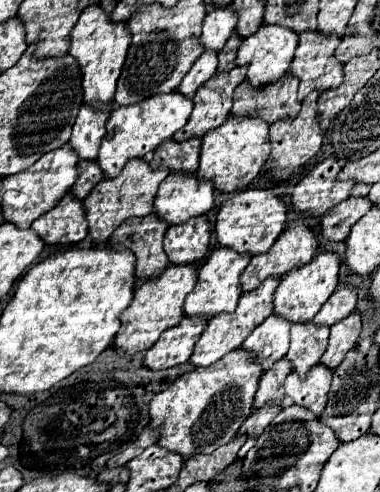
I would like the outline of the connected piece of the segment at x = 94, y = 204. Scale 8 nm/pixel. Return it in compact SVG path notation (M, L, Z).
M130 160L130 164L126 164L126 168L122 168L122 172L114 180L98 182L96 188L90 192L90 196L82 202L86 220L88 220L90 240L94 244L108 242L112 232L128 218L134 218L134 216L142 218L152 214L158 186L168 174L170 172L166 172L166 168L158 168L158 172L150 172L150 166L146 164L146 160Z

